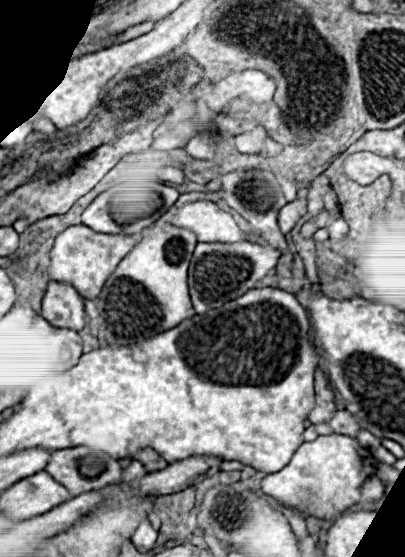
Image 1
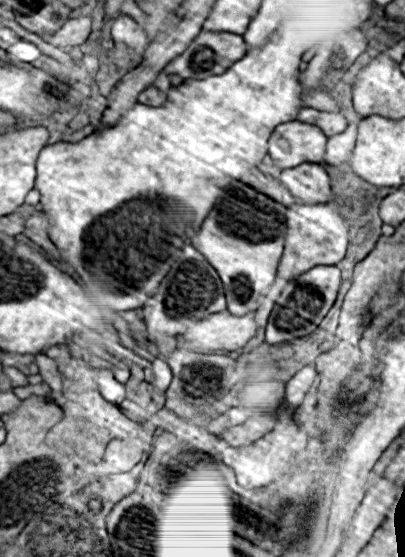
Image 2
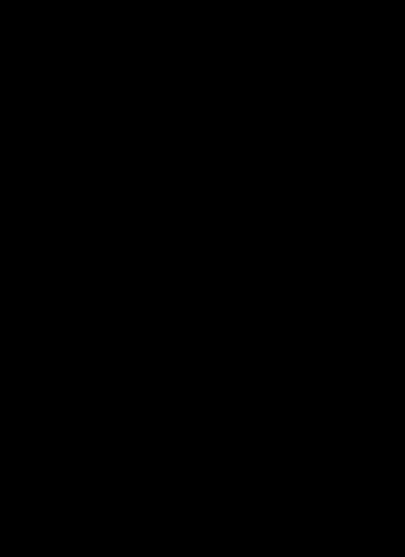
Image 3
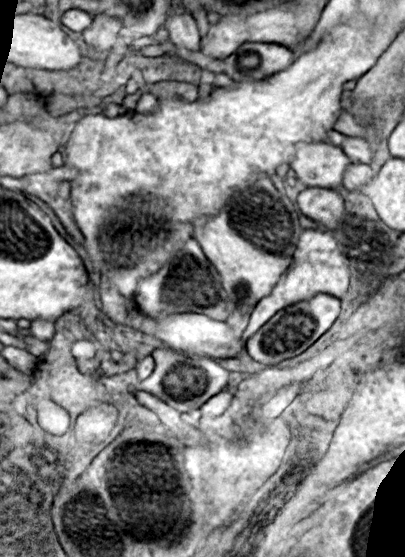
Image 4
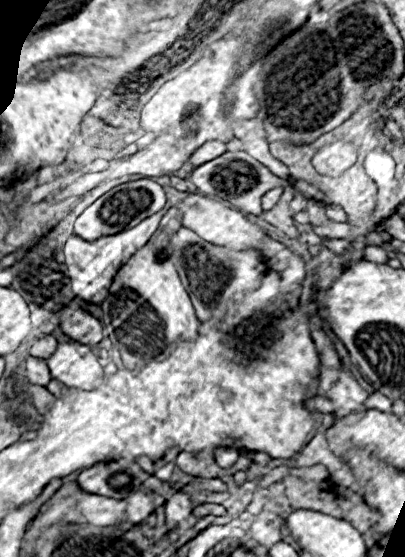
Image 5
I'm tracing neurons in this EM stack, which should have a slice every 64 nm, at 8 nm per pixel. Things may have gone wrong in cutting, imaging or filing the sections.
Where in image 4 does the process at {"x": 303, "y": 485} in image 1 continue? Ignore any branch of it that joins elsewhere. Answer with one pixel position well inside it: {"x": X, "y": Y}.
{"x": 3, "y": 151}

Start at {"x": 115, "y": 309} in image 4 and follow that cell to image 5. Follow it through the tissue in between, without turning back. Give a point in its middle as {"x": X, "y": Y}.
{"x": 292, "y": 276}

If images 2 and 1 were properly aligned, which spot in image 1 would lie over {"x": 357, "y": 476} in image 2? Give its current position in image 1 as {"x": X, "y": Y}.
{"x": 170, "y": 30}

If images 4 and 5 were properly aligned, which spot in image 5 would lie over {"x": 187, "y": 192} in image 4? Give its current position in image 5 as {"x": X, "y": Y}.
{"x": 197, "y": 365}

